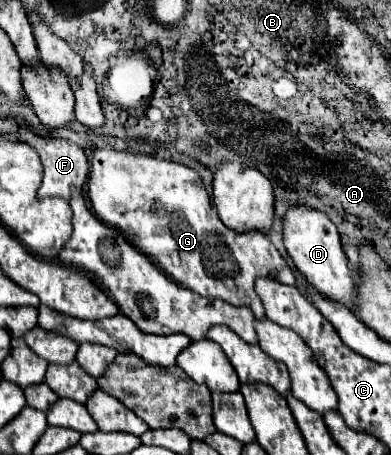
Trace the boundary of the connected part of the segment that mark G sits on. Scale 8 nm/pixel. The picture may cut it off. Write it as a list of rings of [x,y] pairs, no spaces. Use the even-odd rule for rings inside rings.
[[[96,148],[88,174],[88,196],[94,212],[102,222],[120,230],[128,242],[132,242],[142,254],[146,254],[154,264],[158,264],[174,282],[200,296],[222,298],[224,302],[234,306],[248,306],[254,316],[262,318],[264,306],[254,290],[254,280],[258,276],[268,276],[284,284],[296,284],[292,270],[272,246],[266,234],[230,232],[230,228],[222,224],[218,212],[210,204],[210,196],[204,190],[200,176],[184,164],[158,160],[152,154],[134,154],[130,150]]]

